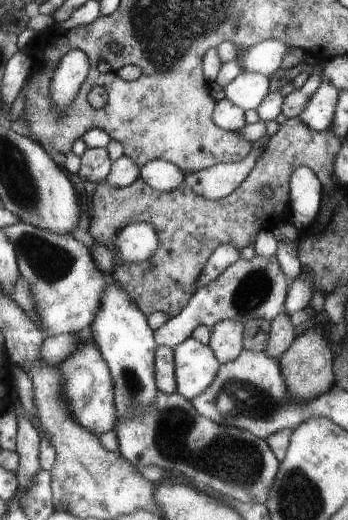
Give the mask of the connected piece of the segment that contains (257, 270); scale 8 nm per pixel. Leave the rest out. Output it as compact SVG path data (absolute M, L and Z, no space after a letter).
M256 255L249 261L239 258L235 263L225 267L223 273L219 273L213 281L197 288L175 317L170 317L153 331L153 341L156 346L174 349L199 325L211 327L223 319L233 319L241 325L257 318L273 321L283 310L287 288L287 277L283 275L275 257L265 259Z

